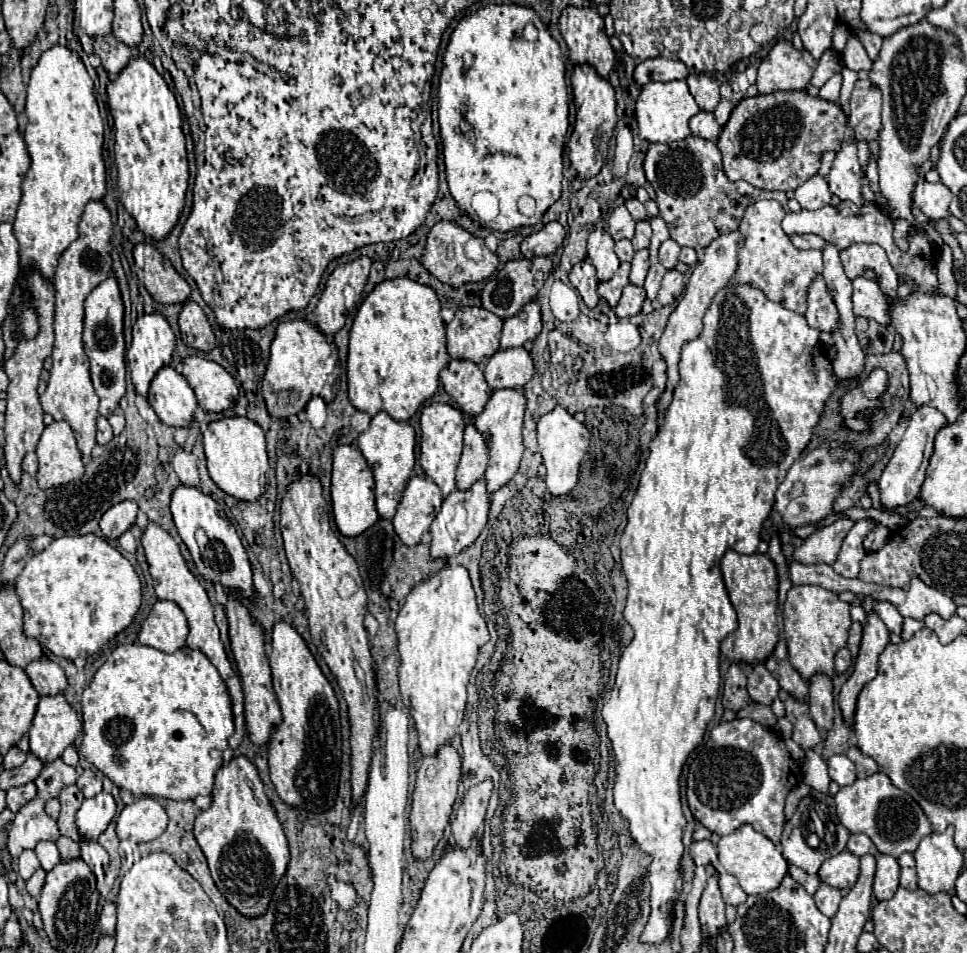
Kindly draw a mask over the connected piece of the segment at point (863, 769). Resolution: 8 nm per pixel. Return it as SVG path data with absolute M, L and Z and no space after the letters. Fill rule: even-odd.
M856 746L848 748L846 756L856 764L856 770L858 770L856 774L858 774L858 778L868 778L868 776L872 776L874 772L878 772L878 764L876 764L870 756L864 756Z

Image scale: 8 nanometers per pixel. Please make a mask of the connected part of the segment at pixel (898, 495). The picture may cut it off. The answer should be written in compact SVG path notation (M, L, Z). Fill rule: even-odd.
M920 406L912 412L910 422L906 426L906 432L900 440L900 444L894 448L892 458L888 460L882 478L880 478L880 500L884 508L896 508L896 506L906 506L910 504L914 498L918 498L920 494L920 486L924 482L924 472L930 460L930 454L934 450L934 436L936 432L946 426L946 416L940 414L936 408L932 406Z

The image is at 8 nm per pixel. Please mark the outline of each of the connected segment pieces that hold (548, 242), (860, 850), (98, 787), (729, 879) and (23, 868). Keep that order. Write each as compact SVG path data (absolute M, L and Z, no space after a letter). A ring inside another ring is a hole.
M550 222L546 224L540 232L524 238L522 242L522 256L524 258L536 258L536 256L552 256L562 240L564 240L564 228L558 222Z
M852 834L848 838L848 850L856 856L864 856L864 854L878 854L878 850L874 848L872 840L866 834Z
M84 770L82 776L78 778L76 786L80 788L80 792L82 792L86 798L96 796L96 794L102 792L102 780L100 780L100 778L96 776L96 772L92 772L92 770Z
M720 874L720 890L722 890L722 898L726 904L738 906L746 900L746 892L740 888L738 880L732 874Z
M24 850L24 852L20 854L20 860L18 860L20 872L18 872L18 874L20 874L24 880L28 880L38 866L40 866L40 862L38 862L38 858L36 858L36 854L34 854L32 850Z

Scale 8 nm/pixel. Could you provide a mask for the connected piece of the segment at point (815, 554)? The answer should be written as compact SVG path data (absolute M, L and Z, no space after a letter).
M840 518L826 528L816 530L804 540L800 548L794 550L794 560L804 564L834 564L842 546L844 536L854 526L852 520Z

